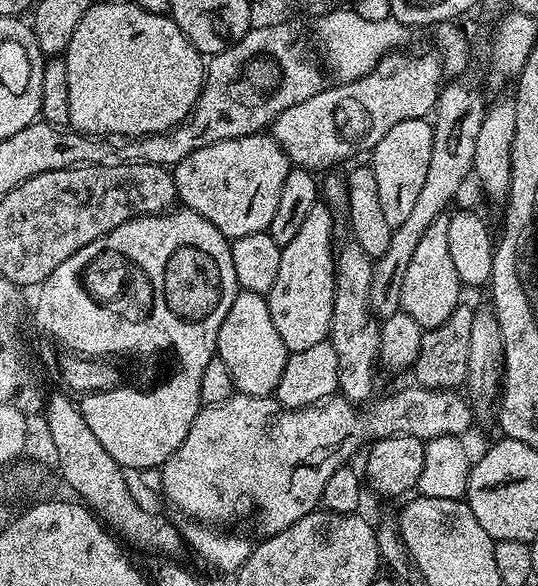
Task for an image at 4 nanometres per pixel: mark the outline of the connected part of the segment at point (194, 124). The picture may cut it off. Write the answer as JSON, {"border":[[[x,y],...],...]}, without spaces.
{"border":[[[277,23],[274,27],[254,26],[237,43],[232,43],[226,51],[208,60],[205,68],[205,84],[193,106],[193,112],[185,122],[172,127],[170,131],[154,135],[138,135],[125,137],[114,149],[112,158],[118,163],[134,163],[135,165],[159,165],[174,168],[183,157],[191,157],[195,149],[203,149],[209,143],[227,141],[244,135],[256,135],[264,132],[277,119],[283,109],[291,109],[291,105],[299,105],[307,101],[307,97],[315,97],[323,89],[321,71],[313,61],[307,44],[301,40],[301,35],[293,27],[285,23]]]}

